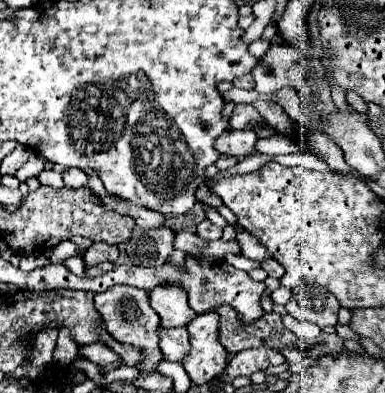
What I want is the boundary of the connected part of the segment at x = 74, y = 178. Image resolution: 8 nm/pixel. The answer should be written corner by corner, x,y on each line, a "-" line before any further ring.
69,168
62,174
65,185
72,189
77,189
85,186
88,181
88,176
79,168

